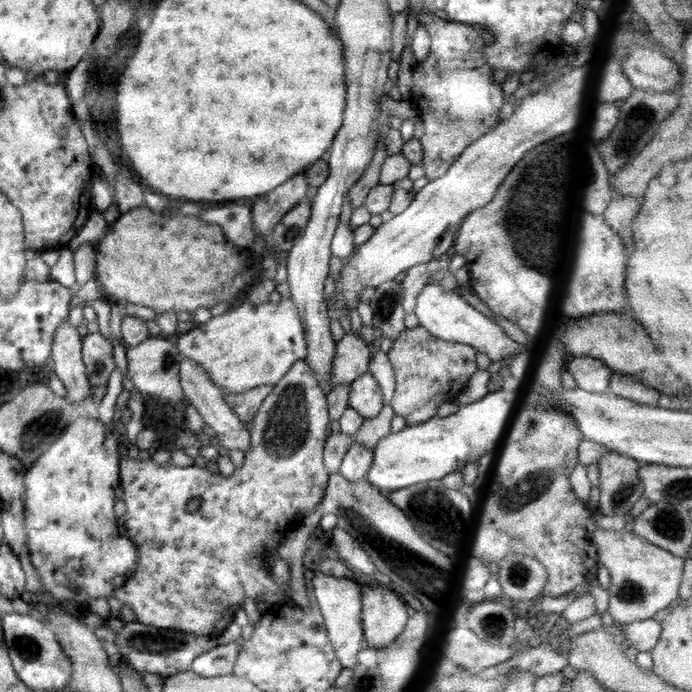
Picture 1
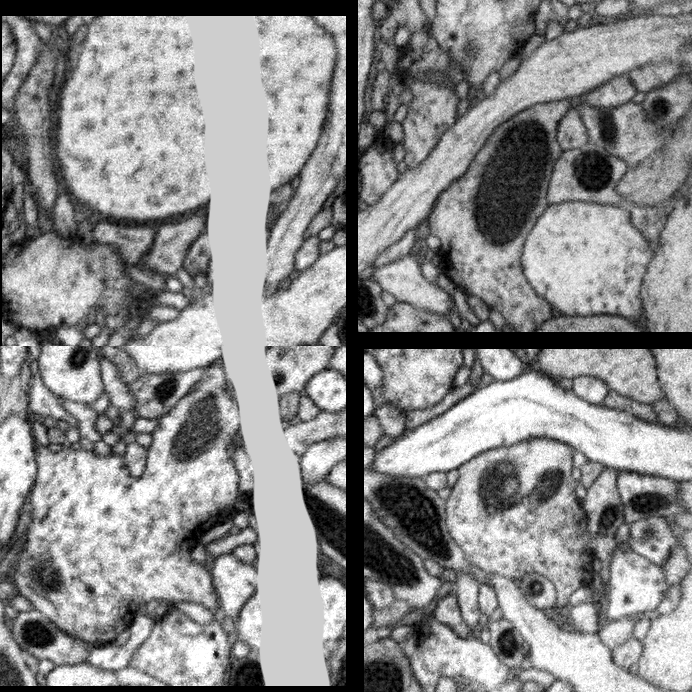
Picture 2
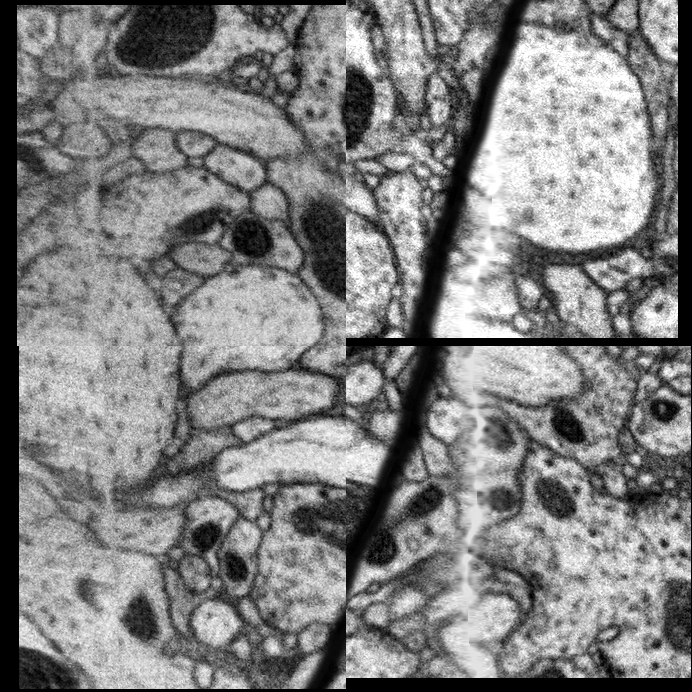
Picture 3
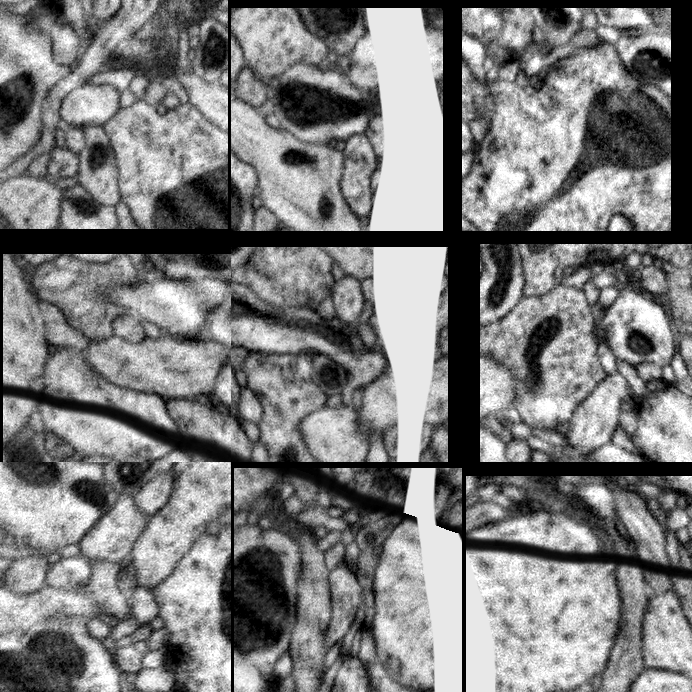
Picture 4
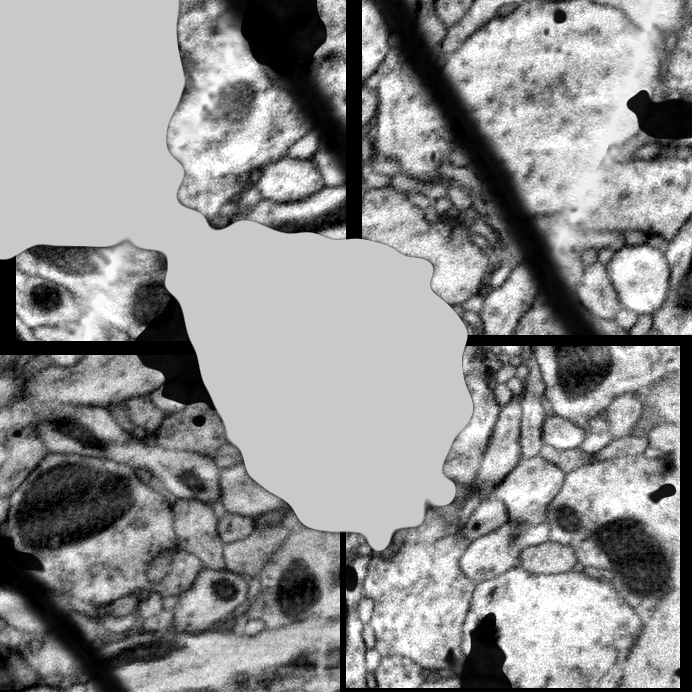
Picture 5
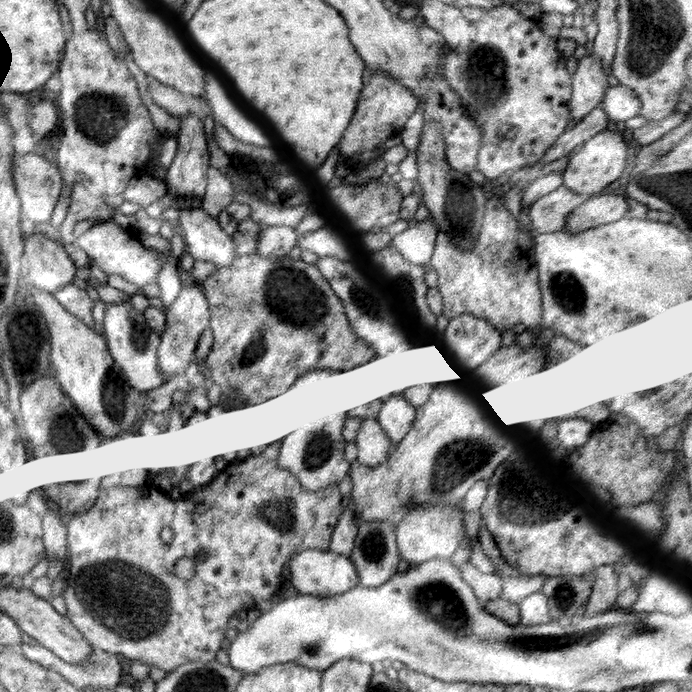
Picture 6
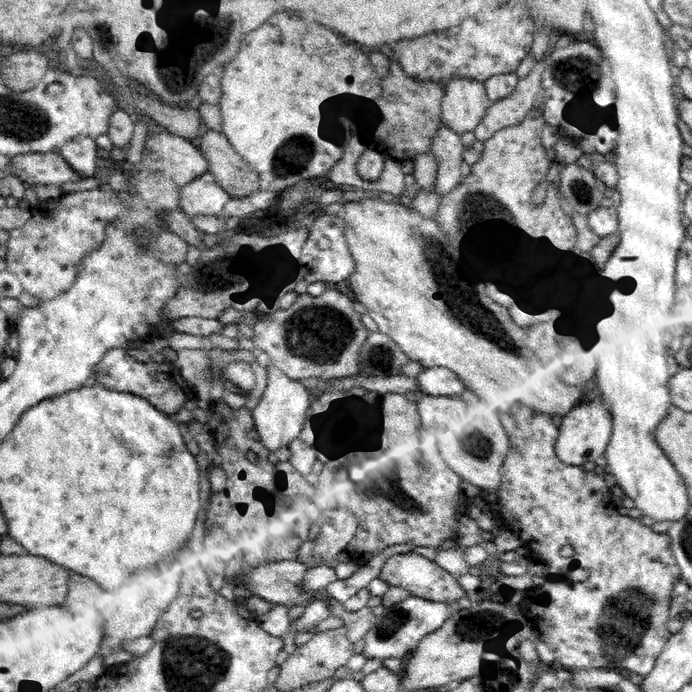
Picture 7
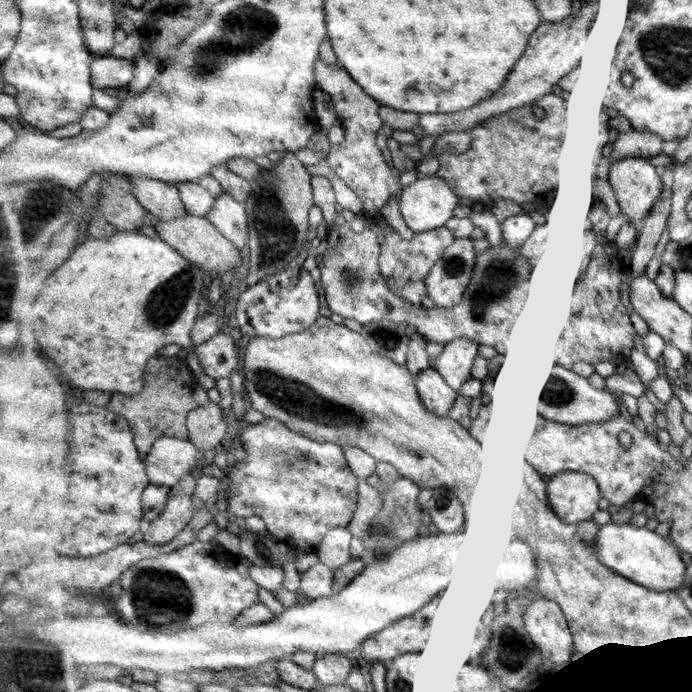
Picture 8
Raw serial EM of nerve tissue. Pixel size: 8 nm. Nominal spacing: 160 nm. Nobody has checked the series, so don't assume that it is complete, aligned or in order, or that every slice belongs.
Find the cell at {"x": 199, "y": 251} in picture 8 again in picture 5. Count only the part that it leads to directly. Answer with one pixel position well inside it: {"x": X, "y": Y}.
{"x": 550, "y": 558}

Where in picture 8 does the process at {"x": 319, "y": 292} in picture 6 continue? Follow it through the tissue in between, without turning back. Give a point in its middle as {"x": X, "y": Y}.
{"x": 513, "y": 310}

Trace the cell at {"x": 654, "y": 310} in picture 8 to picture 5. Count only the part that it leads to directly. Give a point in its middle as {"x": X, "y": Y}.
{"x": 505, "y": 307}

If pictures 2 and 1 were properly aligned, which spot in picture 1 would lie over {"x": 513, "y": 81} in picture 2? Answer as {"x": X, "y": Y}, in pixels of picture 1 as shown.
{"x": 555, "y": 103}

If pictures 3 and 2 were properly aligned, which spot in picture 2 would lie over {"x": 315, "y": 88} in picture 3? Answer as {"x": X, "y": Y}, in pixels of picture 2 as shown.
{"x": 530, "y": 25}

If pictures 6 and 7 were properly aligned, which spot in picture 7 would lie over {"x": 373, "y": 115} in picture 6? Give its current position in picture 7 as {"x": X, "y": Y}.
{"x": 116, "y": 380}

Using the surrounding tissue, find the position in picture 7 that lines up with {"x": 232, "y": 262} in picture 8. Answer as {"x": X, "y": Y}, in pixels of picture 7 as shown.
{"x": 278, "y": 207}

